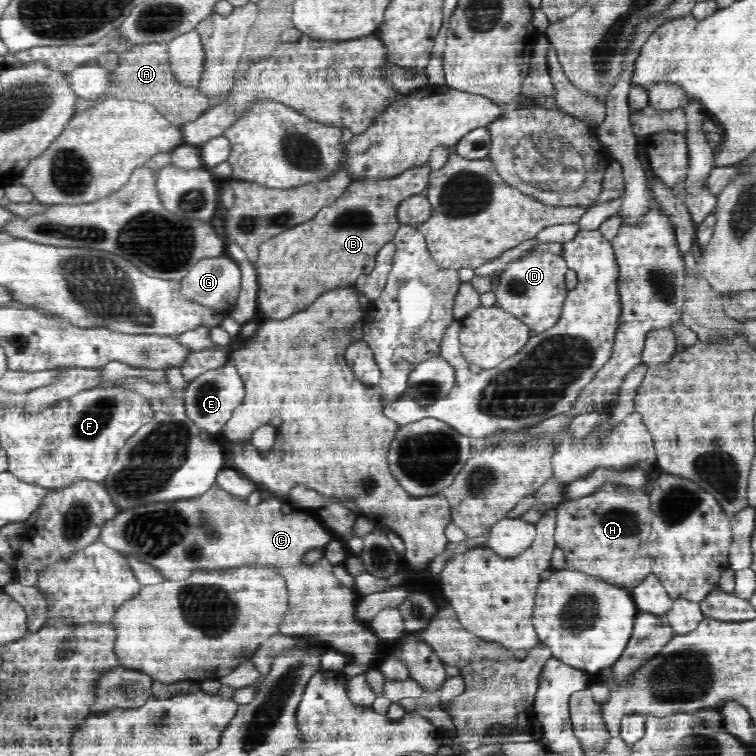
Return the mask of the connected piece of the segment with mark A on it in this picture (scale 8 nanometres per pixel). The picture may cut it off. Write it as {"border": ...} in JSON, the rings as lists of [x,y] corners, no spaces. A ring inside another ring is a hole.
{"border":[[[166,43],[134,45],[119,53],[118,57],[118,68],[113,72],[116,73],[116,82],[120,84],[120,87],[114,90],[112,95],[106,94],[104,99],[113,96],[117,99],[151,103],[172,125],[179,128],[184,123],[196,120],[211,107],[210,100],[200,91],[199,87],[182,85],[173,75]]]}

